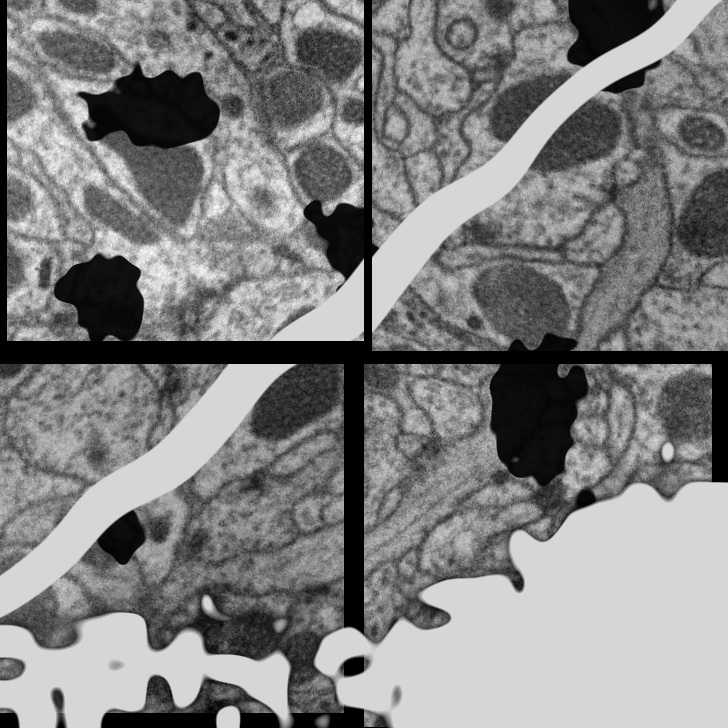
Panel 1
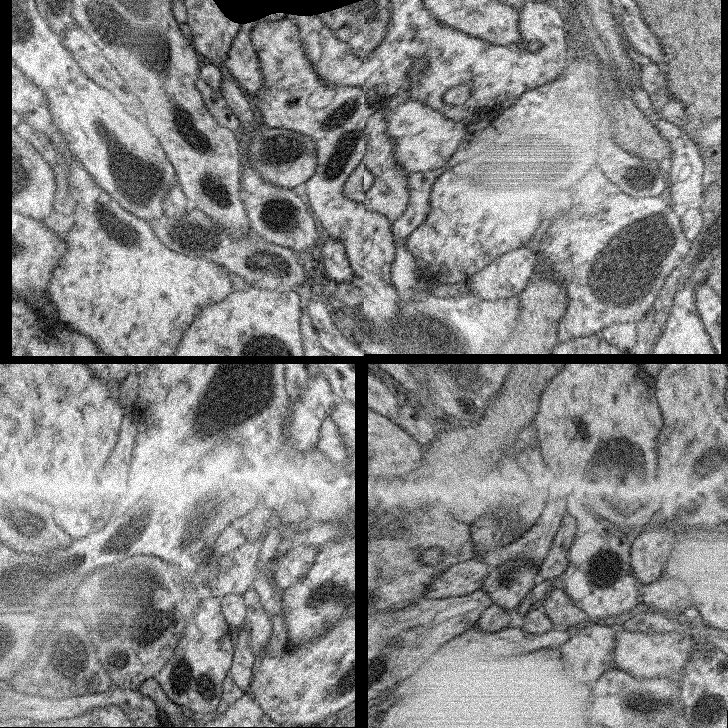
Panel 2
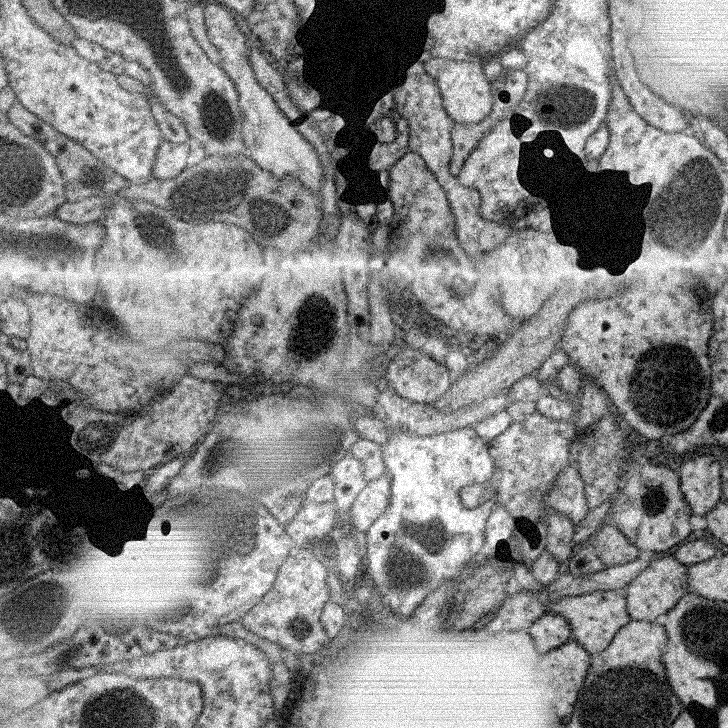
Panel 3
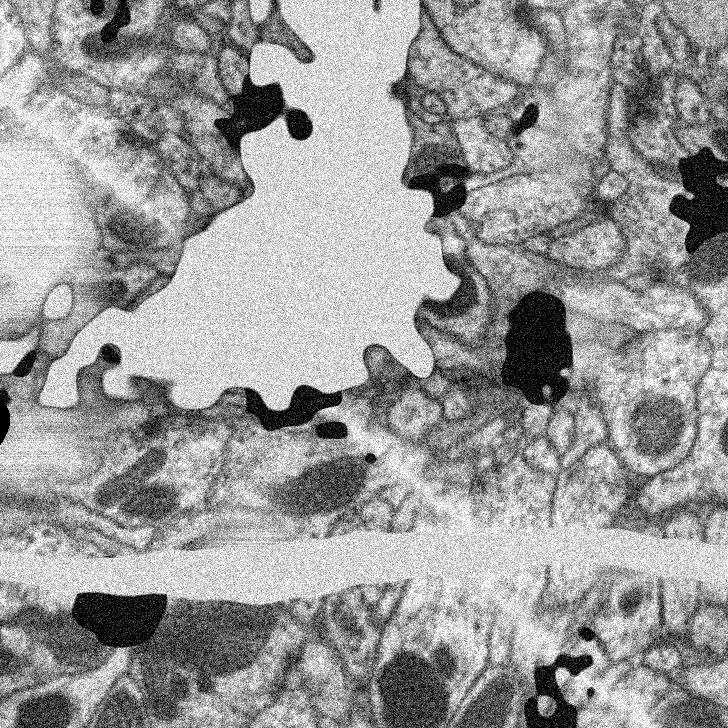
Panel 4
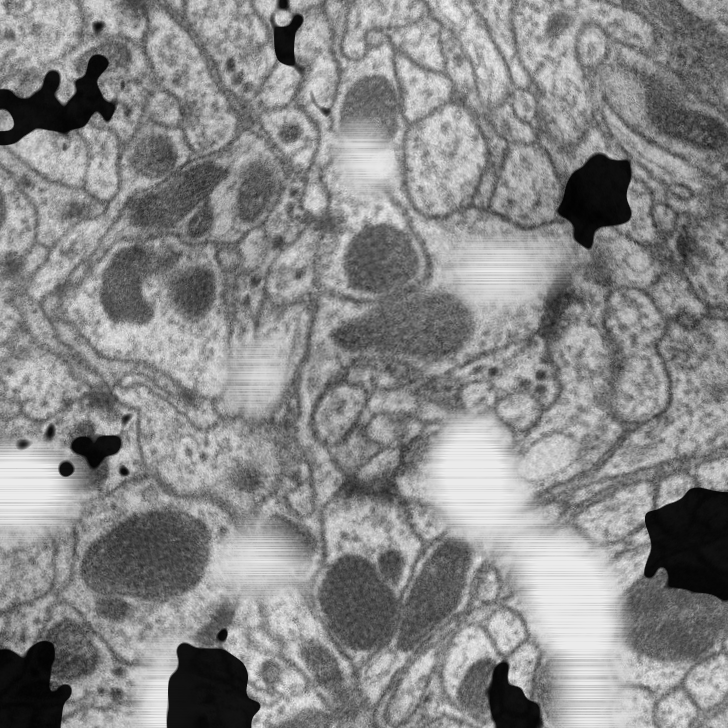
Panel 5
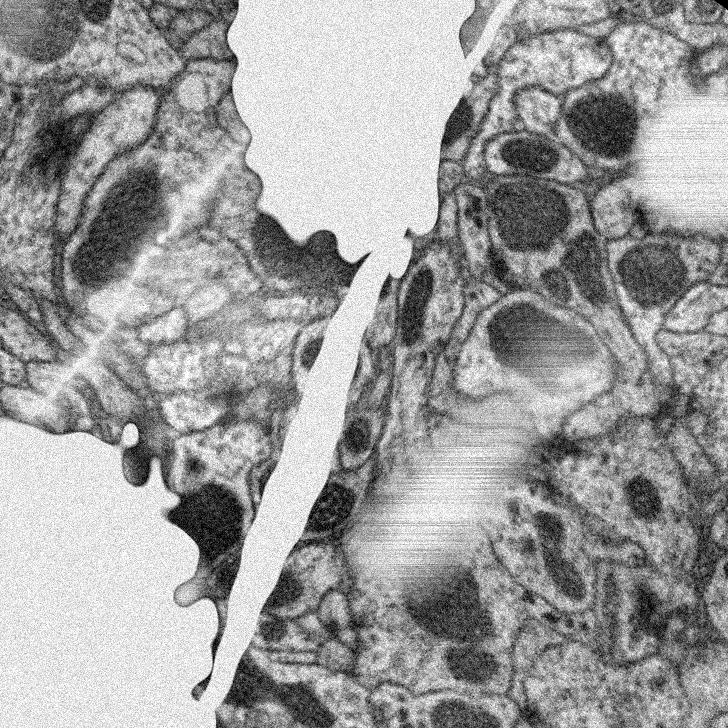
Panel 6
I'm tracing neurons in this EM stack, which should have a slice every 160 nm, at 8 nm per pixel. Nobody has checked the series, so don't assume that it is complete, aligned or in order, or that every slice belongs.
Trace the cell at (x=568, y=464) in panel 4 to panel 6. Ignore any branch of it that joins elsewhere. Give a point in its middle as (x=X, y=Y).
(x=197, y=260)

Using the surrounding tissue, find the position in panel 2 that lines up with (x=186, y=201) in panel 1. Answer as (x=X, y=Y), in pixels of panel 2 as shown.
(x=156, y=211)

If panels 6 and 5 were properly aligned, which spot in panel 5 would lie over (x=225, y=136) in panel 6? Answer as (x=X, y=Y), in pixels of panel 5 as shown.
(x=562, y=276)

